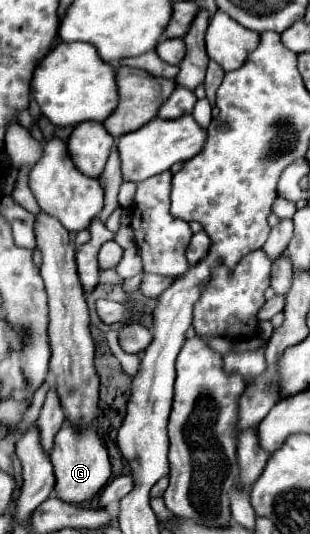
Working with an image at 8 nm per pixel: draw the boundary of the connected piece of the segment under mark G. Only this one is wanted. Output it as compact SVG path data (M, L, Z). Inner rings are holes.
M63 423L61 431L55 437L55 445L51 451L51 463L55 467L55 491L65 503L85 503L91 501L109 481L111 463L105 447L99 443L93 427L87 427L83 433L77 433L71 423Z

